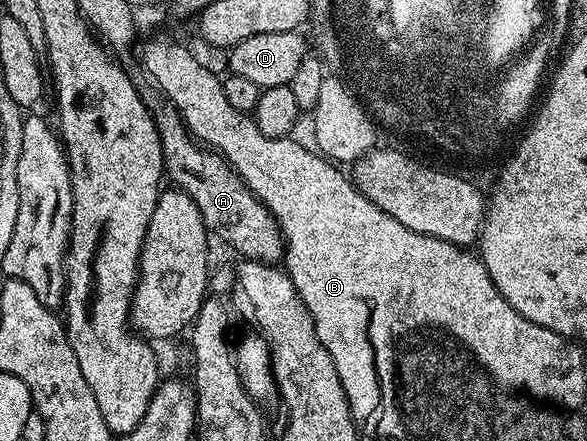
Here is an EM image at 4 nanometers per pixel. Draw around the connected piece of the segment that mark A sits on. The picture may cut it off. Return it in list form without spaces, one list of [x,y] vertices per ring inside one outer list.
[[[164,107],[165,109],[152,110],[153,121],[157,125],[159,131],[159,139],[161,140],[161,150],[163,151],[163,159],[165,160],[165,173],[167,174],[174,186],[185,192],[194,201],[202,216],[203,223],[206,228],[211,231],[212,236],[218,237],[221,241],[226,241],[231,248],[237,253],[242,253],[242,258],[251,261],[264,261],[266,263],[277,263],[285,256],[285,236],[281,234],[279,223],[271,215],[271,211],[266,205],[258,199],[255,194],[247,187],[247,183],[234,173],[225,158],[220,153],[198,143],[191,136],[185,127],[185,122],[177,114],[177,110],[172,107]]]

